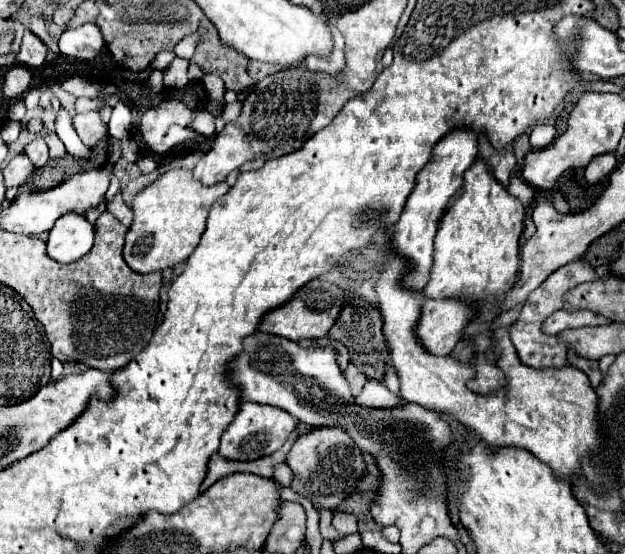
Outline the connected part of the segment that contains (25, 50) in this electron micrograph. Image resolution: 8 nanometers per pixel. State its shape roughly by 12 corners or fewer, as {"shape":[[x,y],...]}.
{"shape":[[26,30],[18,64],[42,66],[48,48]]}

